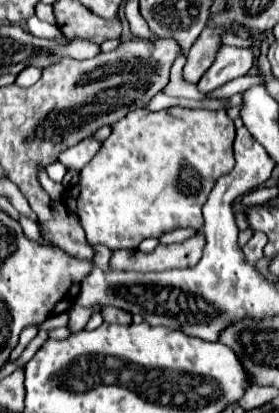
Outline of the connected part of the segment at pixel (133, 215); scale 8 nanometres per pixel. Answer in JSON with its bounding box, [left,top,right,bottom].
[63,107,235,251]

